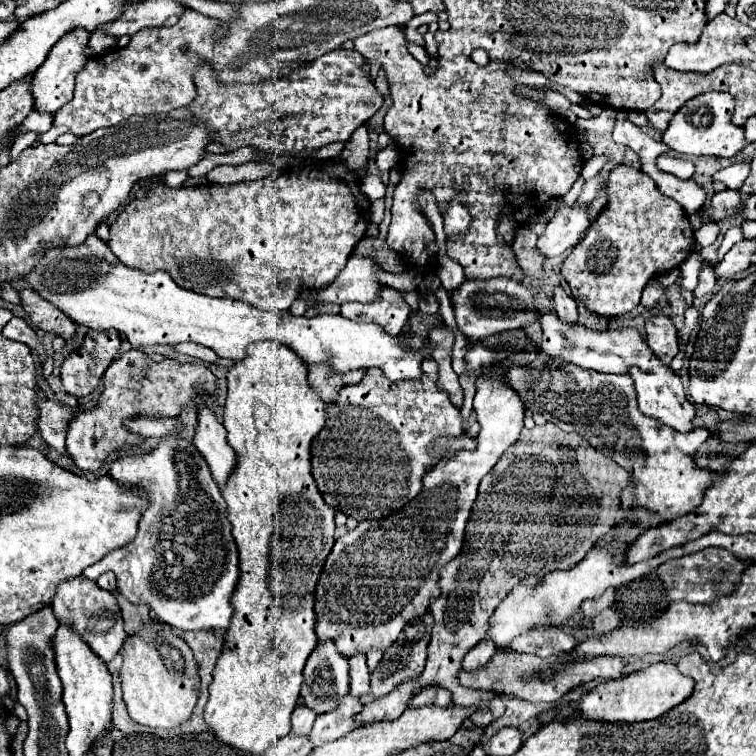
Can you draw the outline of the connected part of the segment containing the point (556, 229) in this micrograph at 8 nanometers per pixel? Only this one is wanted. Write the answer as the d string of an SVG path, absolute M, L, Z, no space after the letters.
M553 197L551 203L557 205L557 211L549 221L547 231L537 241L537 247L545 257L555 257L571 249L579 241L579 235L589 227L589 203L581 205L575 201L567 207L563 197Z

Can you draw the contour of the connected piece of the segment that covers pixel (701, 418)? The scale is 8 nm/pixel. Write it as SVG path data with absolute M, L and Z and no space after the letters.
M709 409L705 415L695 415L693 423L695 423L697 427L707 427L707 429L711 429L711 427L715 427L715 425L719 423L719 415L717 415L715 409Z

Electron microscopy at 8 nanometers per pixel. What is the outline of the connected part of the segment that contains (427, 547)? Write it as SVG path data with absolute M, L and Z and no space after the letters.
M509 363L497 365L489 375L477 379L477 395L475 395L475 413L481 425L477 435L477 447L457 451L453 457L439 461L435 467L425 471L421 493L411 499L399 511L373 521L361 521L353 531L339 537L323 565L319 575L319 583L315 589L315 635L317 645L325 641L333 641L341 655L353 657L357 653L367 653L369 649L385 651L401 633L407 621L413 617L425 615L429 611L431 601L441 595L439 589L439 571L453 561L465 543L465 527L471 517L473 503L477 499L477 487L485 473L493 469L499 457L519 439L523 429L525 407L517 393L503 383L503 367Z

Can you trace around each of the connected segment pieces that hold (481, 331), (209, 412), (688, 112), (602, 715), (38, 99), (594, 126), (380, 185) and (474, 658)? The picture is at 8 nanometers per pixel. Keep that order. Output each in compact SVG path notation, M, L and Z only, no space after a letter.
M507 277L477 279L477 281L465 279L451 293L451 305L459 331L467 339L483 339L493 333L501 333L507 329L517 329L533 323L535 311L551 309L551 297L545 291L529 289L523 283L517 283L515 279L507 279Z
M205 403L197 405L197 431L193 437L195 447L205 457L205 461L211 467L213 479L219 487L225 485L229 473L235 465L235 451L227 443L227 431L225 425L219 421L213 409L209 409Z
M703 93L689 99L669 121L667 131L661 141L677 153L683 155L715 155L715 157L731 157L747 145L745 131L731 123L731 115L735 109L735 97L729 93Z
M659 661L647 669L639 669L621 679L601 681L597 687L589 689L579 701L579 713L585 721L605 721L605 723L641 723L647 719L661 717L693 693L693 679L677 671L671 661Z
M71 29L57 41L57 45L53 45L53 49L49 51L49 57L45 59L45 65L41 65L33 77L33 99L35 99L37 111L55 113L57 109L61 109L65 103L73 99L75 77L87 63L87 57L83 53L83 47L87 45L87 41L89 41L89 31Z
M603 109L601 115L597 117L591 117L591 119L577 119L577 127L579 129L589 129L589 131L595 131L599 135L605 135L605 133L611 133L613 127L615 127L615 109Z
M365 175L361 179L359 187L361 187L361 191L365 193L365 197L369 201L375 201L375 199L379 199L379 197L385 195L385 183L377 175Z
M479 641L473 649L467 651L467 655L461 661L461 669L463 671L475 671L481 669L491 657L495 655L493 645L489 645L489 641Z

